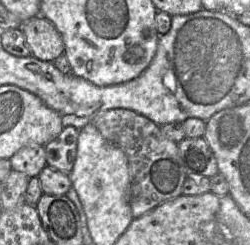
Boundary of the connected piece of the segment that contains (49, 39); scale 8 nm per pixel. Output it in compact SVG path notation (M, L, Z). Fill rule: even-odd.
M42 16L23 22L21 27L31 55L39 60L53 62L64 53L64 42L55 26Z

